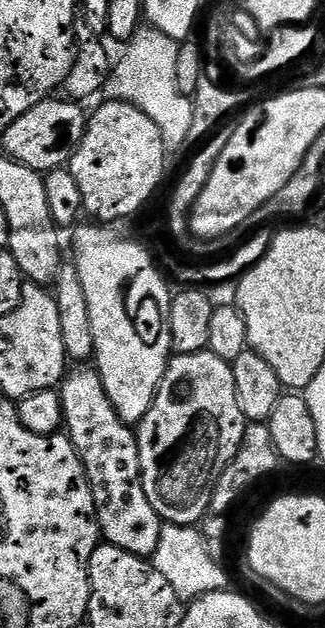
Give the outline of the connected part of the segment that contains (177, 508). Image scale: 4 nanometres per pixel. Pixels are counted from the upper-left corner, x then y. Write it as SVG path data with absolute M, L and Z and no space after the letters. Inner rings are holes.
M208 349L192 354L175 354L168 361L167 371L155 392L153 404L137 423L145 496L149 496L149 504L153 504L164 523L172 526L195 526L203 517L208 517L217 480L225 472L233 456L237 456L248 424L237 404L237 388L230 362L221 360L221 356L212 354Z

